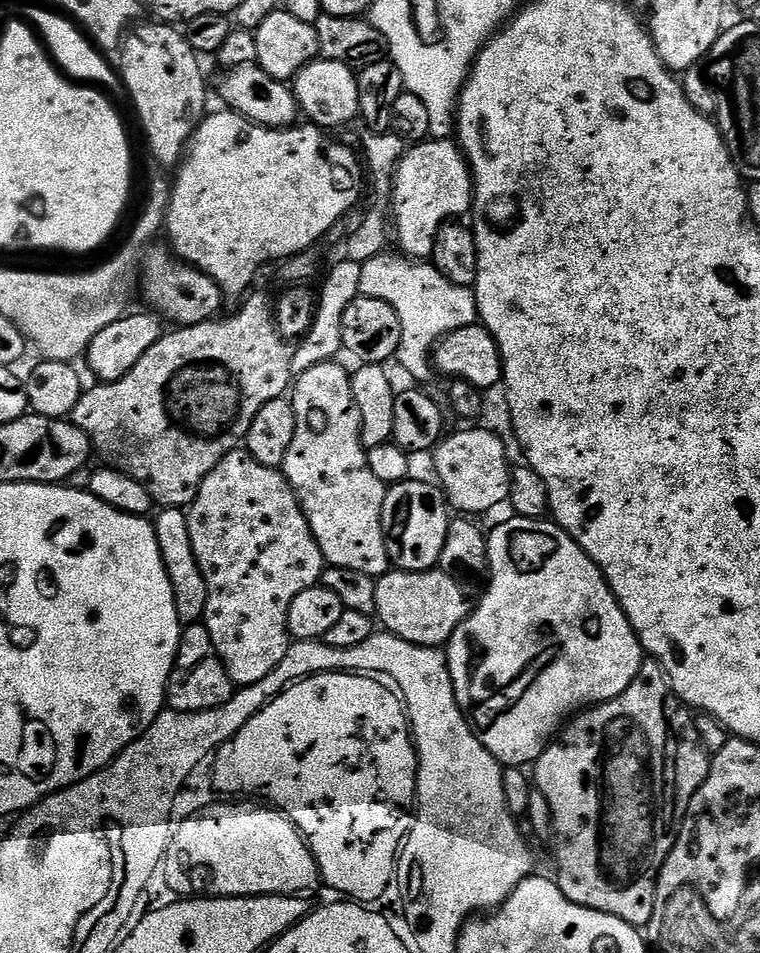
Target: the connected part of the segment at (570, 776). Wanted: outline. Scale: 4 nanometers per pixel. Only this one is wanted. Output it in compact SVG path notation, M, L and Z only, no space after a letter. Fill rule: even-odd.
M648 658L640 675L618 698L579 713L537 758L534 784L549 802L551 835L556 836L554 879L570 902L622 918L622 922L639 929L650 922L656 879L676 844L680 824L694 794L708 776L710 756L704 753L700 732L691 715L688 705L672 693L660 663Z

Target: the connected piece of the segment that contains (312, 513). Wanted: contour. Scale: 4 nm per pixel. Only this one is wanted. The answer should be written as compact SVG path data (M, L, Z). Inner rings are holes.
M338 363L316 365L295 377L290 399L296 415L296 429L282 471L288 485L300 499L300 509L308 520L325 561L333 568L359 570L361 574L379 578L390 568L382 534L382 506L388 488L374 474L374 470L370 470L368 454L360 440L360 415L352 393L352 378L349 369Z

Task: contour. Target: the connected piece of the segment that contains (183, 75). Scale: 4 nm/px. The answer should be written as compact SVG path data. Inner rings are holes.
M162 22L159 28L143 28L136 32L136 36L132 36L124 48L124 73L128 75L128 84L132 84L134 99L136 104L140 104L142 123L148 124L148 137L152 139L148 152L160 164L179 165L188 139L196 133L206 115L204 103L208 100L208 84L204 81L200 60L201 57L190 46L187 35L167 22Z

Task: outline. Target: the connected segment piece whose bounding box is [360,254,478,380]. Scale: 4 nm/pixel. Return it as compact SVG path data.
M381 254L362 263L360 295L378 298L394 306L394 314L398 314L398 322L402 322L402 342L396 351L395 363L400 363L400 368L406 375L413 376L416 380L428 380L434 376L432 353L441 338L454 330L462 330L462 326L477 323L476 294L472 288L454 286L454 282L442 278L442 274L438 274L438 270L430 262L421 262L403 254L388 255Z

